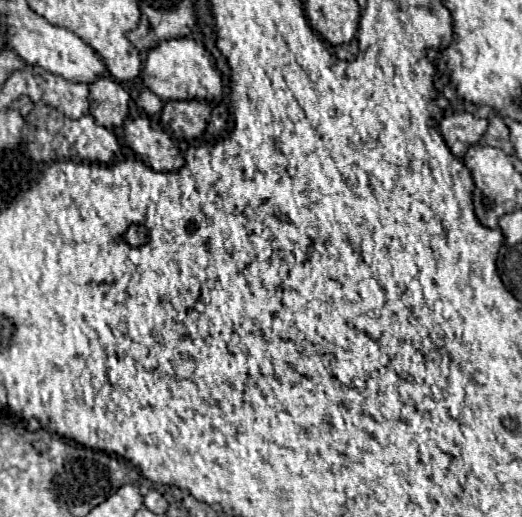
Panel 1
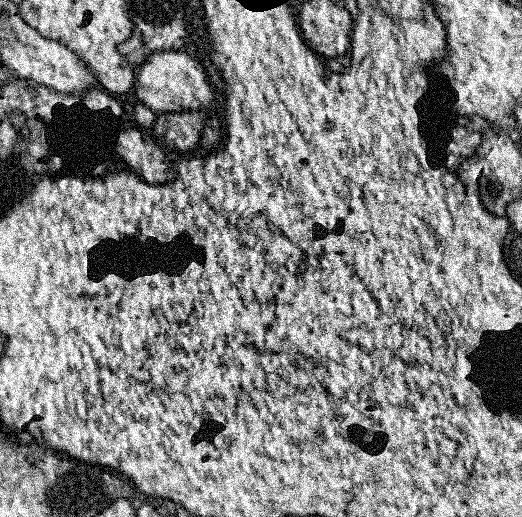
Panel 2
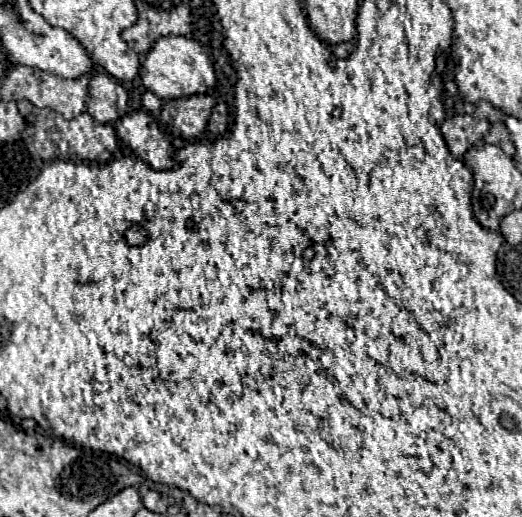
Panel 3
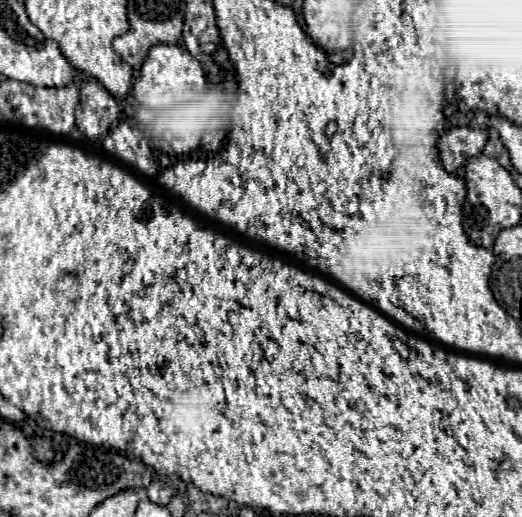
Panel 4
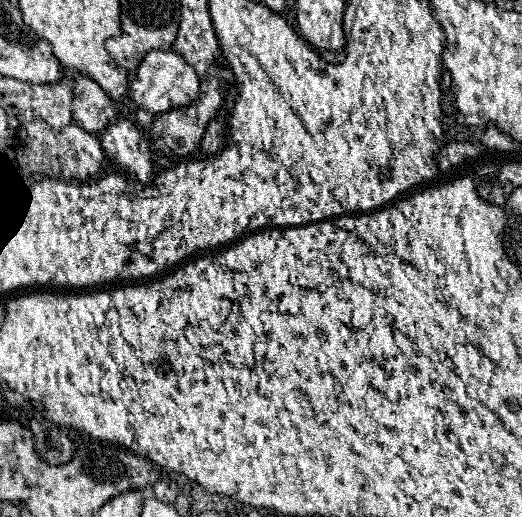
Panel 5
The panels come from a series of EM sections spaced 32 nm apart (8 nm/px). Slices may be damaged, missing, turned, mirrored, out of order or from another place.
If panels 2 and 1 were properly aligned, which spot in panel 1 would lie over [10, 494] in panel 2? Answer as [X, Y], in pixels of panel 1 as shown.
[17, 481]

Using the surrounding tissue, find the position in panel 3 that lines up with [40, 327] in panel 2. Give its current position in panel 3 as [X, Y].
[47, 314]

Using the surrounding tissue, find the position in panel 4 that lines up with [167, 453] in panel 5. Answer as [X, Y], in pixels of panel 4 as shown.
[161, 455]

